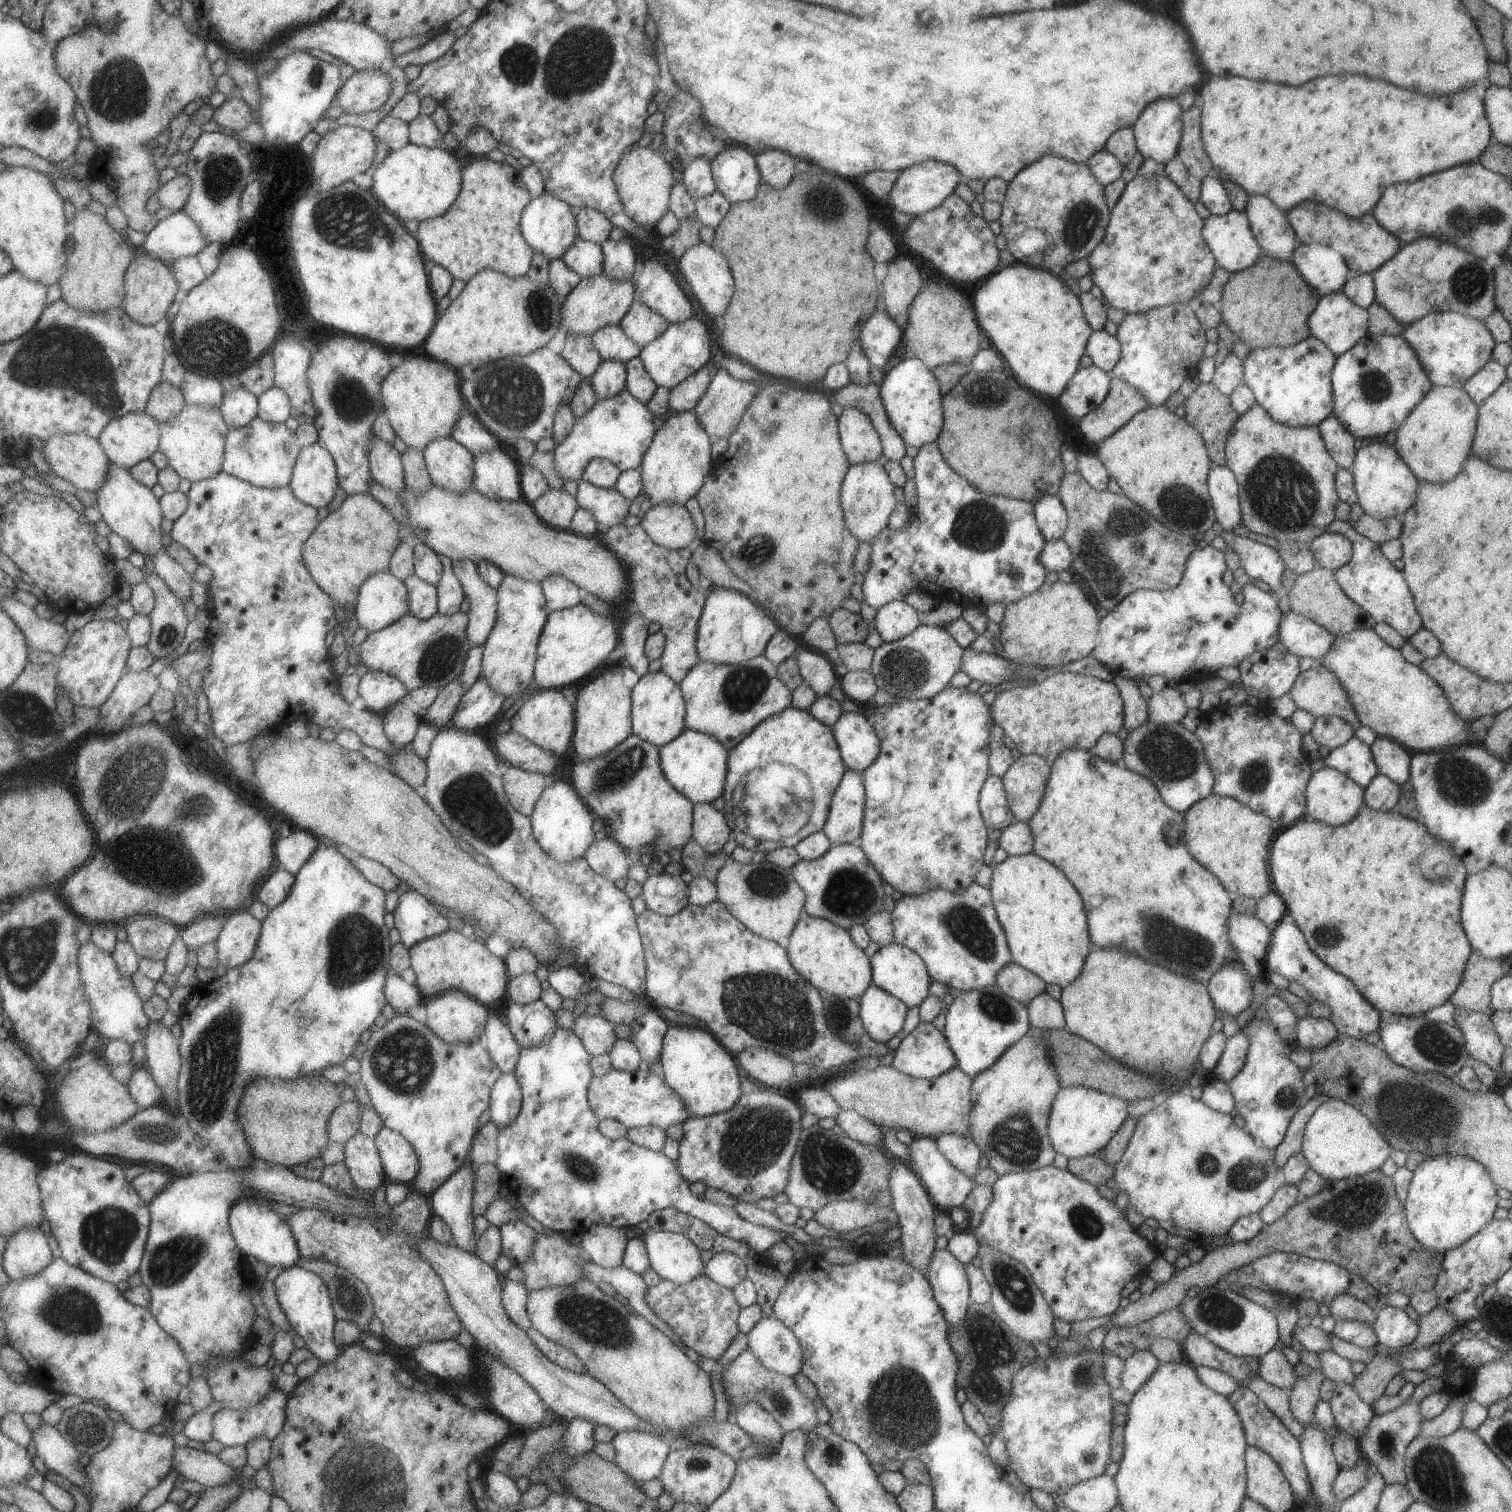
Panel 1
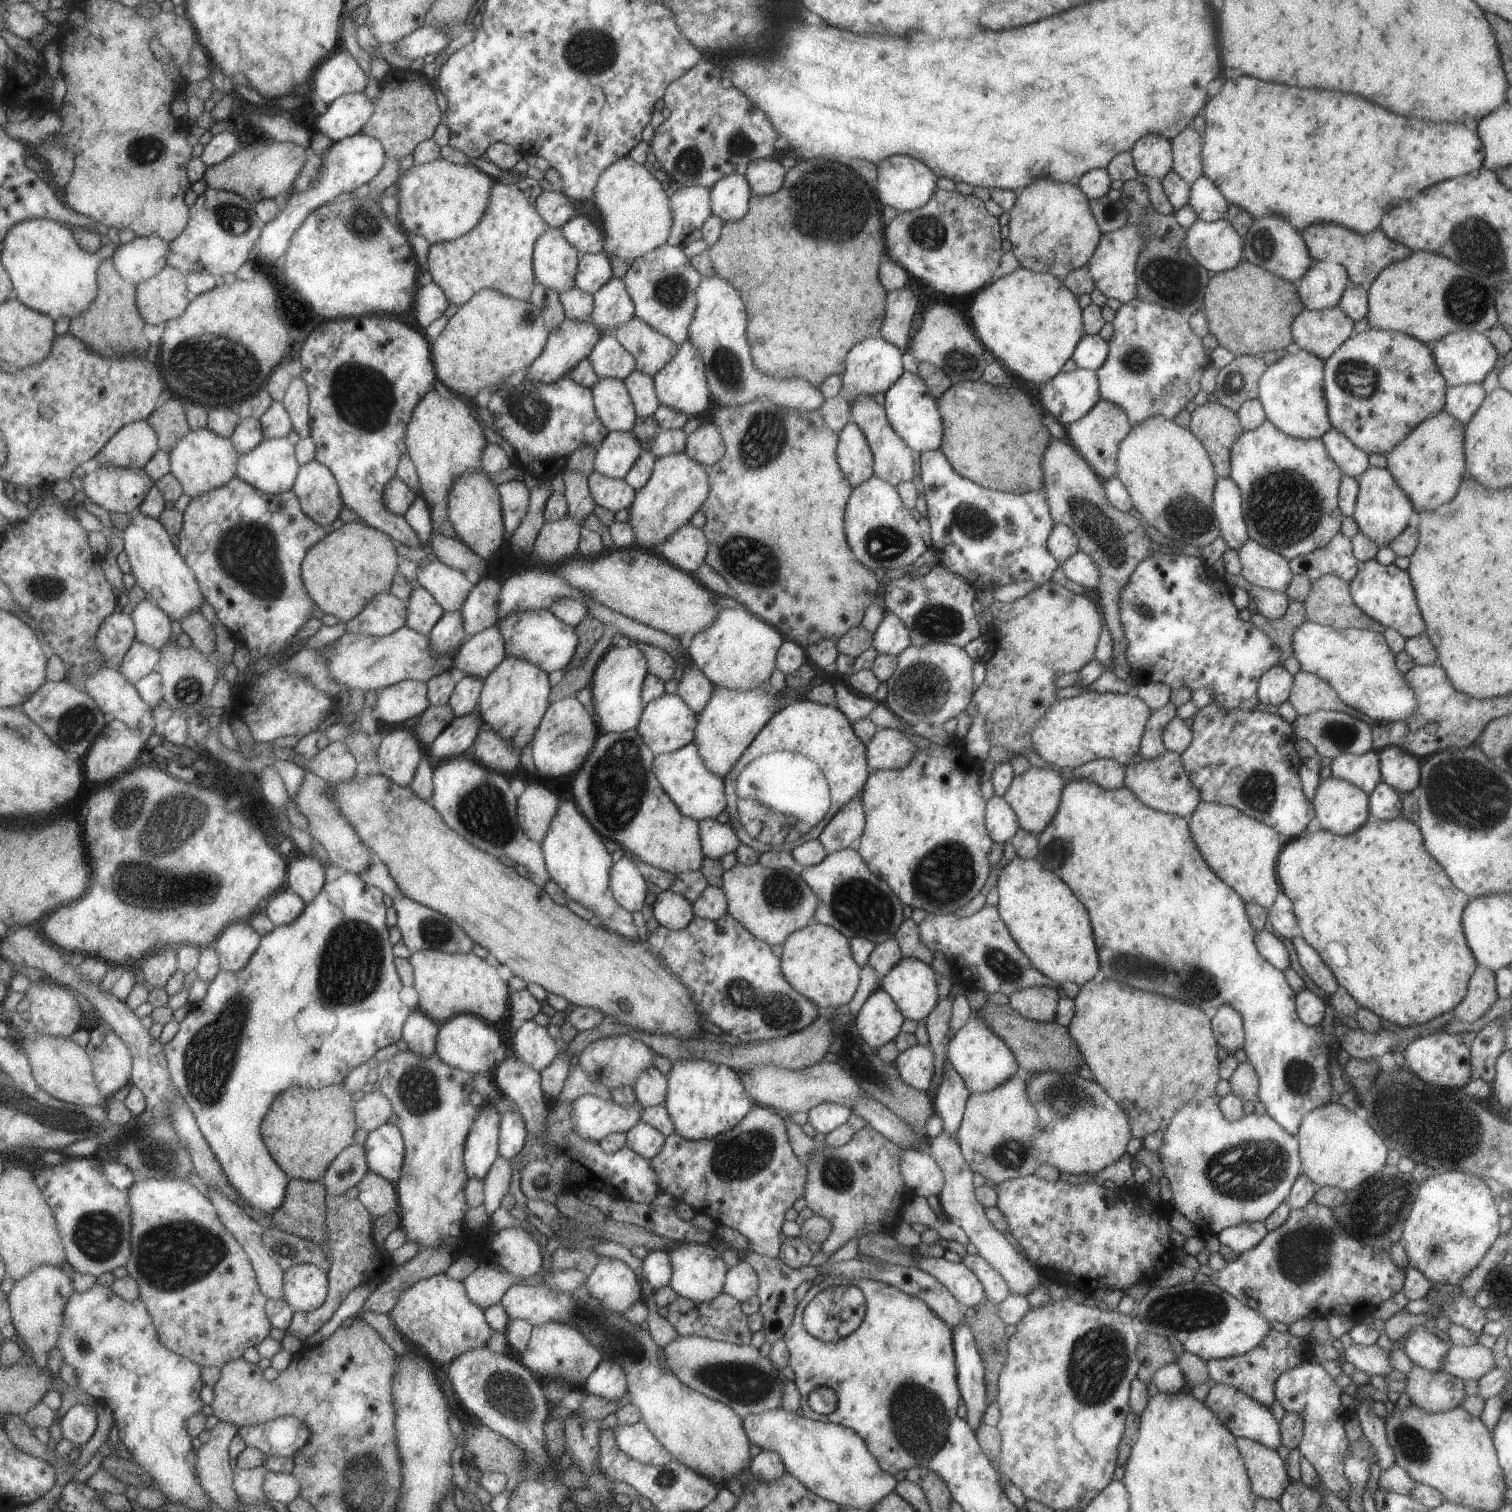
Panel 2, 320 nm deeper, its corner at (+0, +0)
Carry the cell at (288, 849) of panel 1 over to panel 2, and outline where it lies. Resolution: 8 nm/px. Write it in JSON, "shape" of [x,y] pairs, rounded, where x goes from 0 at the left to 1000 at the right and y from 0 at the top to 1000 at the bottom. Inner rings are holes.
{"shape":[[[199,564],[195,571],[190,573],[190,587],[195,589],[203,598],[206,598],[214,589],[215,574],[208,566]]]}

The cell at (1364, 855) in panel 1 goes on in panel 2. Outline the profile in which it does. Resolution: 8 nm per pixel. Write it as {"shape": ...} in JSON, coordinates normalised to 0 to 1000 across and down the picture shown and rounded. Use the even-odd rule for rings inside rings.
{"shape":[[[906,538],[901,546],[891,553],[882,552],[875,548],[862,554],[859,553],[848,559],[844,567],[844,579],[847,587],[854,597],[854,603],[858,608],[860,618],[882,644],[885,652],[888,652],[899,667],[904,667],[912,673],[916,673],[925,679],[931,680],[942,678],[953,671],[958,671],[961,667],[968,661],[972,646],[976,640],[976,635],[970,626],[966,611],[968,601],[972,594],[960,585],[954,573],[943,563],[940,552],[936,544],[929,542],[927,540],[915,543]]]}

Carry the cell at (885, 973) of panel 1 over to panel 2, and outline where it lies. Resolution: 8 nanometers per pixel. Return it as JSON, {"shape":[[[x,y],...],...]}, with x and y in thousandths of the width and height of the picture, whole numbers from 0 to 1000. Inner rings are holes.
{"shape":[[[597,634],[582,648],[584,654],[600,675],[611,675],[622,659],[619,643],[606,634]]]}

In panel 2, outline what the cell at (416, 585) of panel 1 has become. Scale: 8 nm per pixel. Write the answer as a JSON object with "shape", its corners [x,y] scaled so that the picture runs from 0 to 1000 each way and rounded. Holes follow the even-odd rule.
{"shape":[[[278,386],[273,390],[270,399],[270,414],[280,420],[283,420],[295,405],[288,394]]]}

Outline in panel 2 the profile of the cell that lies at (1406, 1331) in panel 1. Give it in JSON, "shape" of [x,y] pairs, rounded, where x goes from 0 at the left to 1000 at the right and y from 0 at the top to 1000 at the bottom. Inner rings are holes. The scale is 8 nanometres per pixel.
{"shape":[[[937,876],[931,882],[927,892],[934,902],[944,907],[953,907],[960,890],[945,882],[944,876]]]}

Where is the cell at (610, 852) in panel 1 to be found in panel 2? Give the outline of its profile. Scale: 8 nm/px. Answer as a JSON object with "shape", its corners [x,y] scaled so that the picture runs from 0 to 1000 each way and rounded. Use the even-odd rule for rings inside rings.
{"shape":[[[415,565],[407,571],[403,575],[403,587],[405,594],[413,602],[417,604],[423,603],[425,597],[431,590],[425,579],[423,577],[421,573],[416,569]]]}

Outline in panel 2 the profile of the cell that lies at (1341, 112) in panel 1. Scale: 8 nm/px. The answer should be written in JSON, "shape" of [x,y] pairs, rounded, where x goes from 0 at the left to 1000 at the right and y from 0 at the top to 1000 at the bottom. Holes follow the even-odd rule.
{"shape":[[[819,50],[813,52],[809,56],[809,60],[806,62],[799,64],[798,70],[794,75],[797,77],[797,85],[795,90],[795,115],[797,116],[807,126],[812,135],[816,135],[821,138],[830,145],[845,142],[851,146],[855,151],[861,153],[863,150],[870,147],[882,147],[892,151],[899,155],[904,155],[913,151],[913,142],[916,140],[916,132],[931,133],[936,130],[936,126],[941,126],[957,118],[960,118],[970,114],[978,112],[980,110],[980,95],[976,87],[971,86],[968,81],[952,82],[948,81],[940,81],[935,78],[927,78],[923,77],[913,70],[905,69],[904,66],[895,63],[895,62],[886,62],[886,61],[876,61],[876,60],[863,60],[863,58],[853,58],[850,56],[842,56],[842,54],[834,54],[831,52]]]}

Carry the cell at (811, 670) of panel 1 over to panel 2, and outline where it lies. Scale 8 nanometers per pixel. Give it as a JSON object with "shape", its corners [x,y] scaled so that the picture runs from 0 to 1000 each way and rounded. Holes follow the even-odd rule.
{"shape":[[[554,451],[551,454],[552,467],[562,476],[573,476],[575,472],[581,465],[578,462],[567,460],[560,453]]]}

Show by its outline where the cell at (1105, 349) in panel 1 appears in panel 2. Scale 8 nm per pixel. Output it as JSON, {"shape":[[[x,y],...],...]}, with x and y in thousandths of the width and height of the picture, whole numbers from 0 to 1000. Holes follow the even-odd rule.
{"shape":[[[716,221],[714,226],[711,228],[708,237],[712,241],[712,244],[722,244],[722,245],[725,245],[731,239],[732,233],[733,226],[728,224],[726,221]]]}

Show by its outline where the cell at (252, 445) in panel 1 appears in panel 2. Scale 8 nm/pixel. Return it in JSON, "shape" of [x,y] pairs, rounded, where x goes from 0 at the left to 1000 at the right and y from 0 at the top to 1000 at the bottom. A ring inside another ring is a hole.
{"shape":[[[176,290],[173,293],[171,293],[169,298],[164,299],[163,301],[159,301],[157,315],[178,327],[184,327],[194,324],[199,308],[196,294],[194,294],[191,290]]]}

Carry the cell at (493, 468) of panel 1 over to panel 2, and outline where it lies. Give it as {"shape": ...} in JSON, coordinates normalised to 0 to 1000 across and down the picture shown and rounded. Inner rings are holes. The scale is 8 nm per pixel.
{"shape":[[[335,317],[329,321],[333,333],[333,346],[335,354],[339,354],[349,339],[351,325],[345,318]]]}

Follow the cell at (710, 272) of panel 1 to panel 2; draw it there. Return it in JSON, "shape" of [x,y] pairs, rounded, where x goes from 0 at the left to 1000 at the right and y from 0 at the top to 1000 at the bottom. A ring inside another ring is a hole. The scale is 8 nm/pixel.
{"shape":[[[474,182],[464,183],[460,196],[461,202],[455,217],[455,225],[462,231],[466,241],[468,260],[477,269],[491,269],[501,264],[509,264],[514,270],[526,272],[540,272],[544,266],[541,256],[526,249],[507,248],[499,243],[493,222],[494,209],[489,193]]]}

